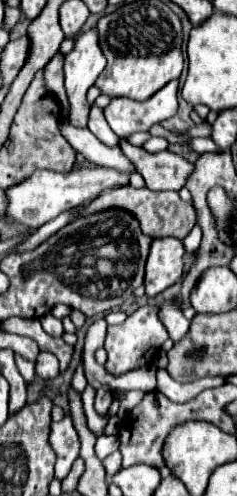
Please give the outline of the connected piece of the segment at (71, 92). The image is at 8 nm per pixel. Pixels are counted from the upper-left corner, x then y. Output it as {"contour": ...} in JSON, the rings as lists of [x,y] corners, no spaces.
{"contour":[[[96,29],[80,33],[76,37],[74,51],[68,53],[66,61],[64,61],[66,93],[68,93],[68,101],[70,101],[68,121],[74,127],[88,125],[88,113],[90,113],[92,105],[88,103],[86,93],[96,83],[96,79],[104,71],[104,67],[106,67],[106,61],[98,47]]]}

